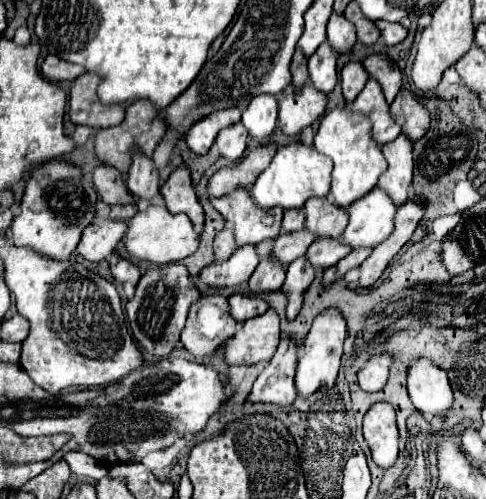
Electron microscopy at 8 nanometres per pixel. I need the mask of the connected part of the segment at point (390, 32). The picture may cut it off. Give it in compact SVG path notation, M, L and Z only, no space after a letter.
M385 24L385 28L381 30L381 36L383 36L383 40L385 40L387 46L395 46L401 40L405 40L407 28L403 28L401 24Z

